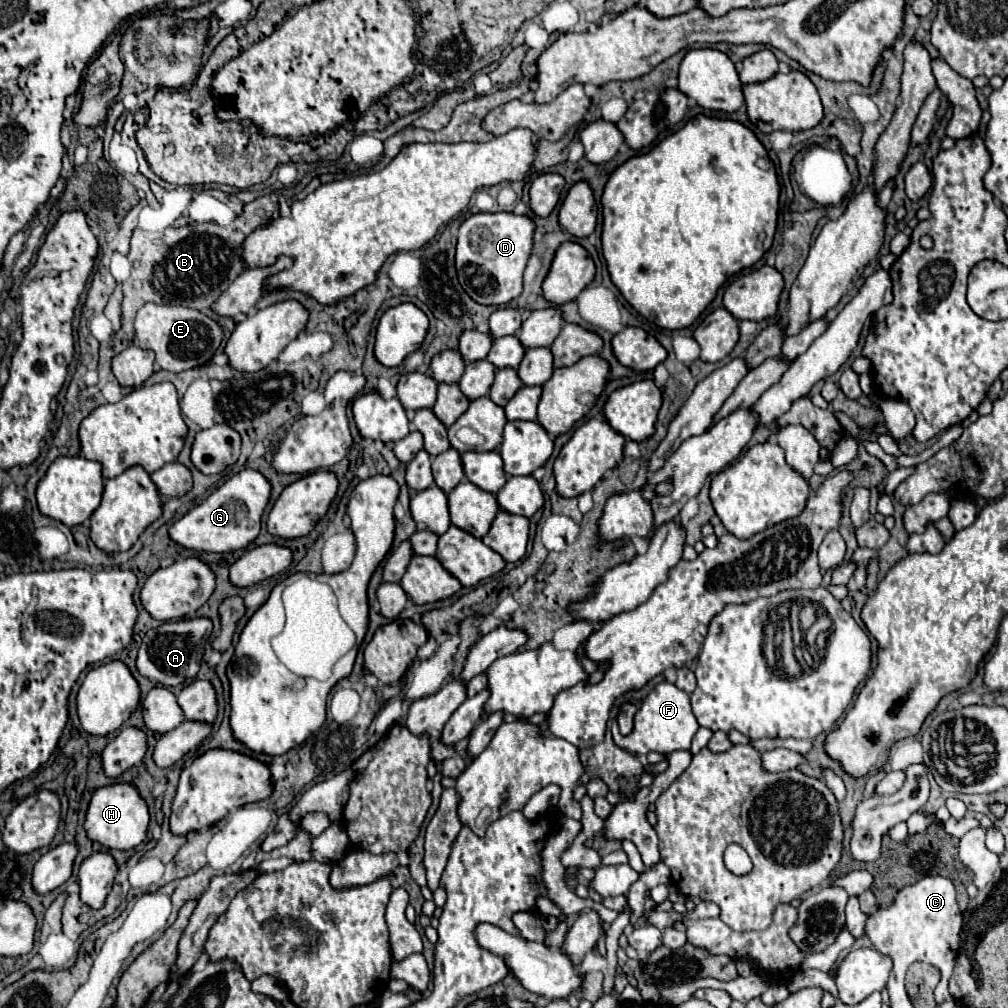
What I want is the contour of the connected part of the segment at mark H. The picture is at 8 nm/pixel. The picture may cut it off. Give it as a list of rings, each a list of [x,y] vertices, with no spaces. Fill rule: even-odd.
[[[118,782],[98,788],[92,794],[88,812],[86,812],[86,832],[88,838],[94,842],[100,842],[108,848],[118,850],[130,850],[144,842],[146,832],[150,824],[150,812],[146,800],[140,796],[138,788],[132,782]]]

